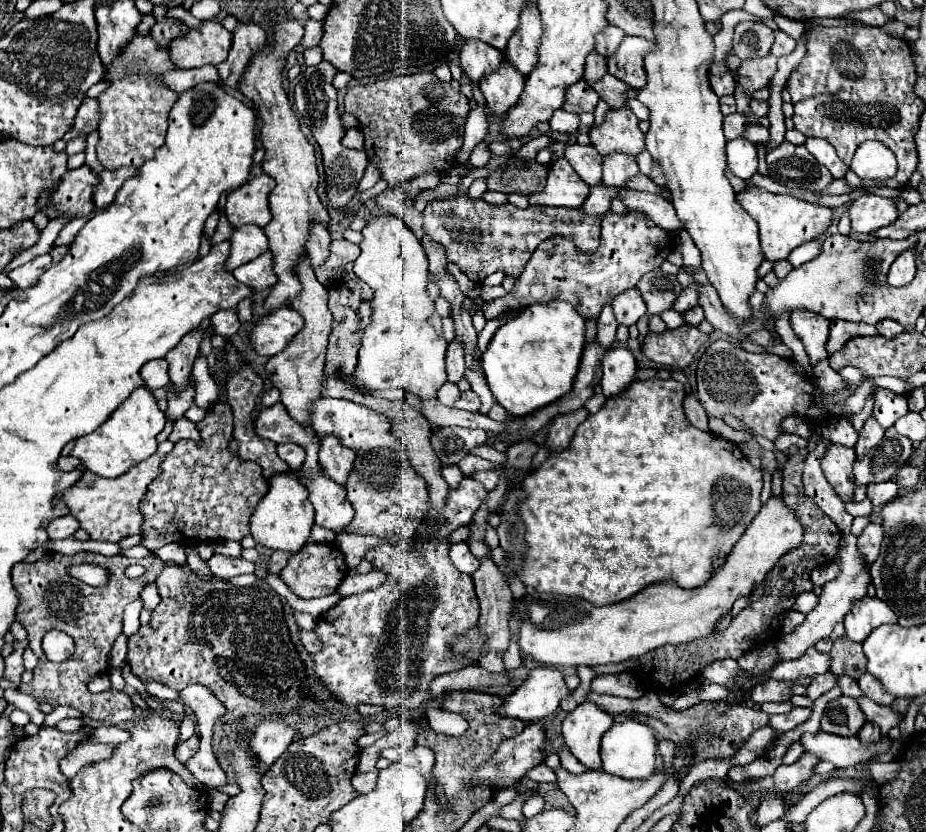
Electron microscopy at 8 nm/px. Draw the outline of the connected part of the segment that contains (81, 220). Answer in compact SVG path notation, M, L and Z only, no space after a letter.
M95 208L90 214L75 218L70 221L70 223L66 224L58 234L56 241L54 241L53 247L59 247L60 245L69 245L73 241L77 233L80 231L80 229L84 226L84 224L88 220L90 220L97 212L100 211L100 209Z

